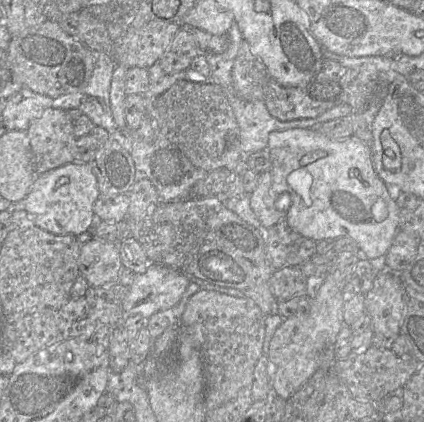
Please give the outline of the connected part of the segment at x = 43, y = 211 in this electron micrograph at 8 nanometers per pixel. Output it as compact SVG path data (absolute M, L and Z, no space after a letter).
M74 161L37 175L22 201L22 207L39 228L56 235L77 236L87 230L93 230L96 220L94 203L99 195L91 162Z

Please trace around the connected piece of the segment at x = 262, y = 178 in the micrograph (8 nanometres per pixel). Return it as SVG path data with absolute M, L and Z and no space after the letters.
M259 173L256 188L250 193L250 206L264 227L276 224L280 219L285 220L285 213L291 205L289 193L275 194L272 200L269 190L271 188L271 173Z

